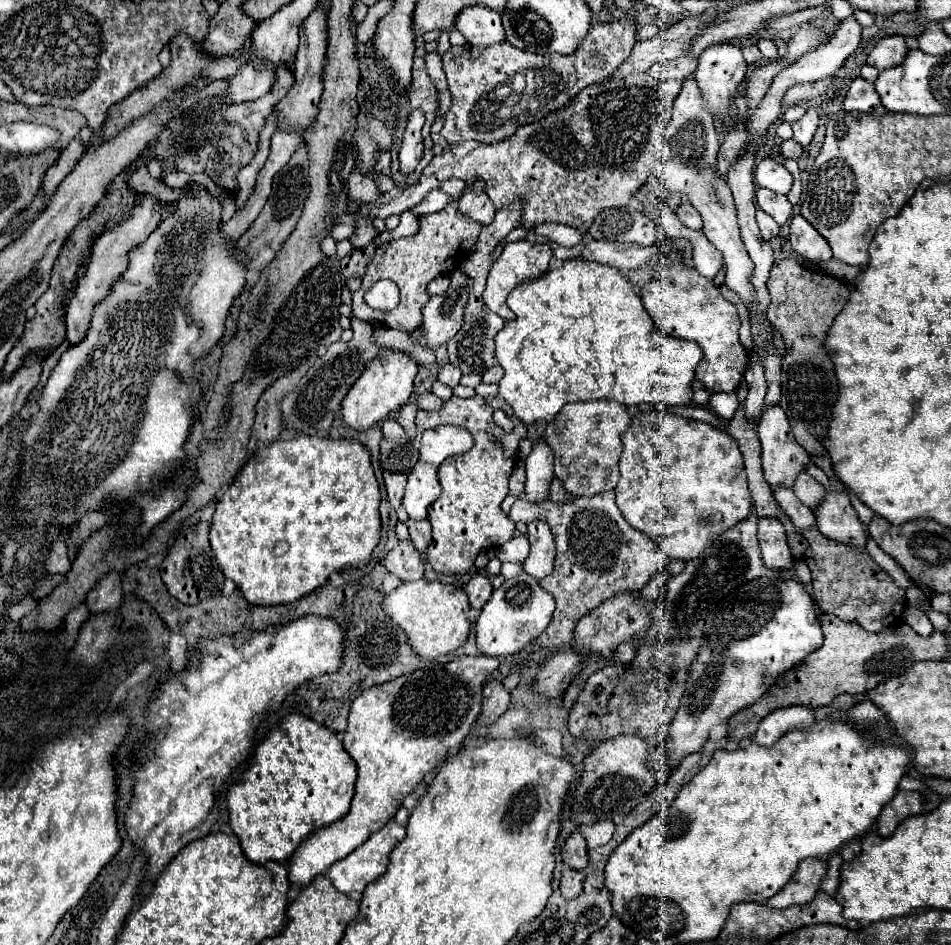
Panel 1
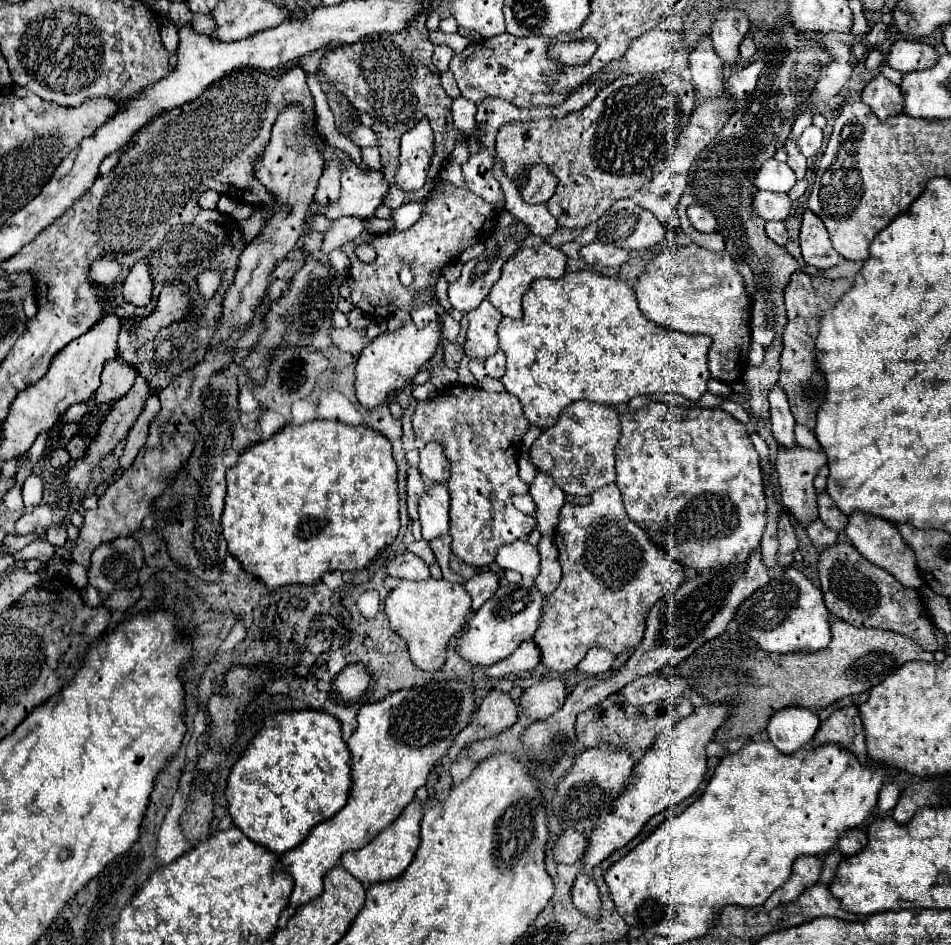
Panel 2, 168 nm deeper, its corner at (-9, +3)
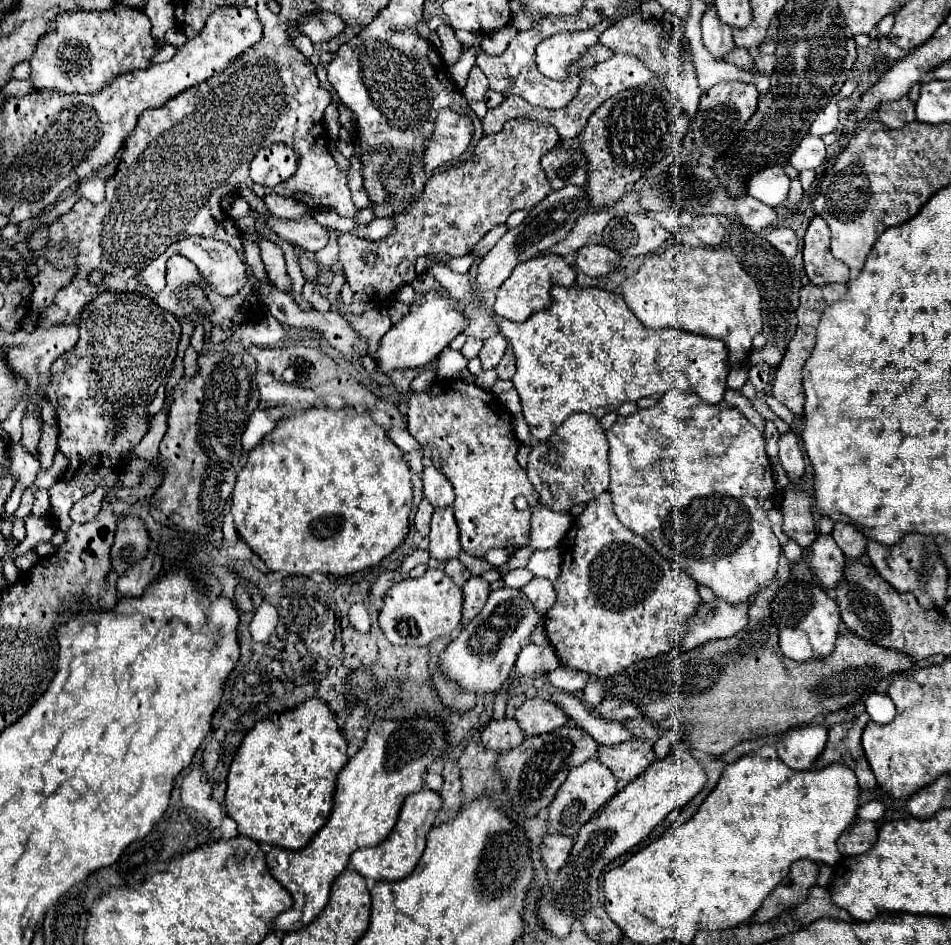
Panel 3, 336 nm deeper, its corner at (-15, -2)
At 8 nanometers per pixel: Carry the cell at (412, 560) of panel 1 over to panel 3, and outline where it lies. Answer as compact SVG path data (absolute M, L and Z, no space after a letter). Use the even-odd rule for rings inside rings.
M396 570L384 572L384 574L380 574L380 576L370 584L370 594L382 598L382 596L386 594L386 590L388 590L392 584L396 584L398 580L402 580L402 574L400 574L400 572L396 572Z

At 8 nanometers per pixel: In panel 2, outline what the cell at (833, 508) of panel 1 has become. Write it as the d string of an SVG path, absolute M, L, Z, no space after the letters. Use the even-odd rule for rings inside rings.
M852 511L852 515L848 517L848 525L844 529L844 535L852 541L852 545L874 565L894 573L896 581L900 581L902 585L906 587L922 587L922 579L920 579L920 573L918 573L918 567L916 567L916 561L914 561L914 553L910 551L910 547L902 541L902 535L898 533L898 529L882 519L882 517L876 517L872 513L860 513L860 511Z

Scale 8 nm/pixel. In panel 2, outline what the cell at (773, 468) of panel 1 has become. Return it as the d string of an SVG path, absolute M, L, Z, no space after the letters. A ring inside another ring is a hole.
M794 445L794 447L778 447L776 455L776 475L778 475L778 485L780 485L780 501L782 505L802 523L806 525L810 519L818 517L818 507L816 507L816 489L814 489L814 477L818 469L826 465L826 455L816 453L812 449Z

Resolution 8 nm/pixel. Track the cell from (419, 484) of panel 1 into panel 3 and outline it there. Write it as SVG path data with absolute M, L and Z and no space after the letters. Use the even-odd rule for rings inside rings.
M450 506L444 510L434 510L428 552L430 552L430 558L438 562L448 562L448 558L458 558L460 554L458 526Z

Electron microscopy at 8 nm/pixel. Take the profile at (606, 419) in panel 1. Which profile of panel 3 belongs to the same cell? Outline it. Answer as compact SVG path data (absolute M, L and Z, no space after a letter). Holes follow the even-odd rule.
M584 412L568 416L564 420L564 424L552 434L552 438L548 438L546 442L538 442L532 448L532 452L528 456L528 464L526 464L526 474L540 496L540 504L544 504L546 508L550 508L554 512L570 512L572 506L582 504L582 502L590 502L592 498L606 492L608 482L610 482L608 440L606 440L606 432L600 428L600 422Z

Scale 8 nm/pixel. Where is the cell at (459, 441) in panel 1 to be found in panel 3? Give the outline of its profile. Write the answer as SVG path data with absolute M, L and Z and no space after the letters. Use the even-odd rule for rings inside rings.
M426 466L422 480L424 480L424 498L428 498L428 502L434 508L452 506L454 490L452 490L448 478L444 478L444 474L440 474L434 466Z

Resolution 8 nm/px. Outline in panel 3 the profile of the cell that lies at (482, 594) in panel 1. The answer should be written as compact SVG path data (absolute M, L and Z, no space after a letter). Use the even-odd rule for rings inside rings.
M472 576L472 578L464 584L462 592L464 592L464 610L462 610L462 616L468 618L468 620L472 620L474 616L480 614L480 610L484 608L486 598L488 598L488 594L490 594L488 582L484 582L484 580L478 578L478 576Z

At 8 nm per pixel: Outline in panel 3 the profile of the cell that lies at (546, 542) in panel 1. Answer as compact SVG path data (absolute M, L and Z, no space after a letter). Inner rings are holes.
M534 578L530 584L522 586L522 592L528 596L528 600L534 604L534 610L538 616L546 616L546 612L554 606L556 602L556 592L550 580L544 578Z

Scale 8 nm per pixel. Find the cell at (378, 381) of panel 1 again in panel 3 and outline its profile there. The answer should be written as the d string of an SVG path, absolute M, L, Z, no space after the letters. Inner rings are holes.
M428 290L414 296L414 302L410 306L410 312L402 316L400 322L396 322L386 336L380 342L376 364L378 372L390 374L392 370L400 368L414 368L414 366L426 366L430 360L434 360L460 332L464 332L468 326L468 318L458 308L458 300L450 296L448 290Z

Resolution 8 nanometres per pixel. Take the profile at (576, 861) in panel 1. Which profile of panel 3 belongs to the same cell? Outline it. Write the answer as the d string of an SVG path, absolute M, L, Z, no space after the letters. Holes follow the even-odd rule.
M546 834L542 838L540 846L540 856L550 872L558 872L560 866L564 866L564 860L568 860L568 850L572 848L572 838L562 836L562 834Z

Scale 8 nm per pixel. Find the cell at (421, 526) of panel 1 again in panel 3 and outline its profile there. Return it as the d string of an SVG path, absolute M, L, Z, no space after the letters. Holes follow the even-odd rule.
M448 560L446 564L444 564L444 572L452 578L452 582L456 584L456 586L464 586L466 584L466 580L470 578L470 572L460 564L460 560Z

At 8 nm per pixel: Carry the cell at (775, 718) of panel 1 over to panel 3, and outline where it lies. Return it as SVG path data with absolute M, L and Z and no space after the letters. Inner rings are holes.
M800 726L794 730L788 730L776 744L776 750L786 766L792 770L810 770L812 762L822 754L828 740L828 728L826 726Z

